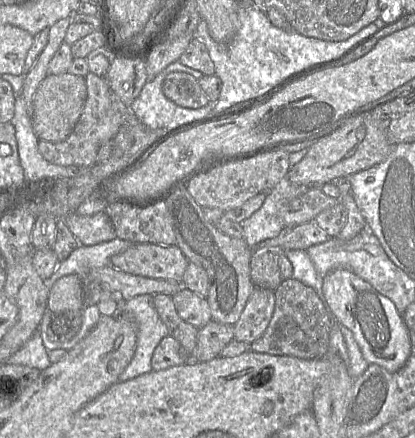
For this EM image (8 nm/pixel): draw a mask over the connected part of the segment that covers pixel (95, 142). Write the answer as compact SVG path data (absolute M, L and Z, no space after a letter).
M89 72L85 77L87 85L87 99L81 116L72 133L62 142L52 143L45 140L38 141L38 150L45 160L60 166L76 166L88 168L96 163L99 148L112 140L121 125L126 122L128 106L114 95L105 77Z

